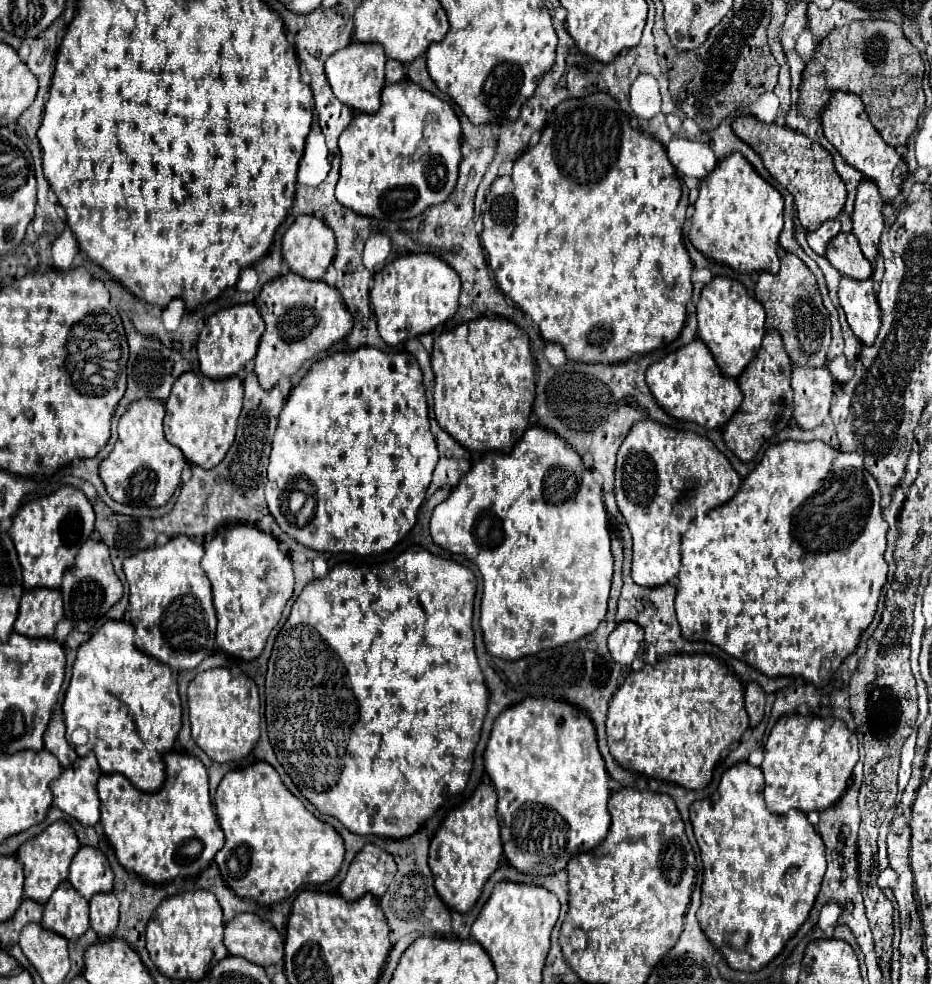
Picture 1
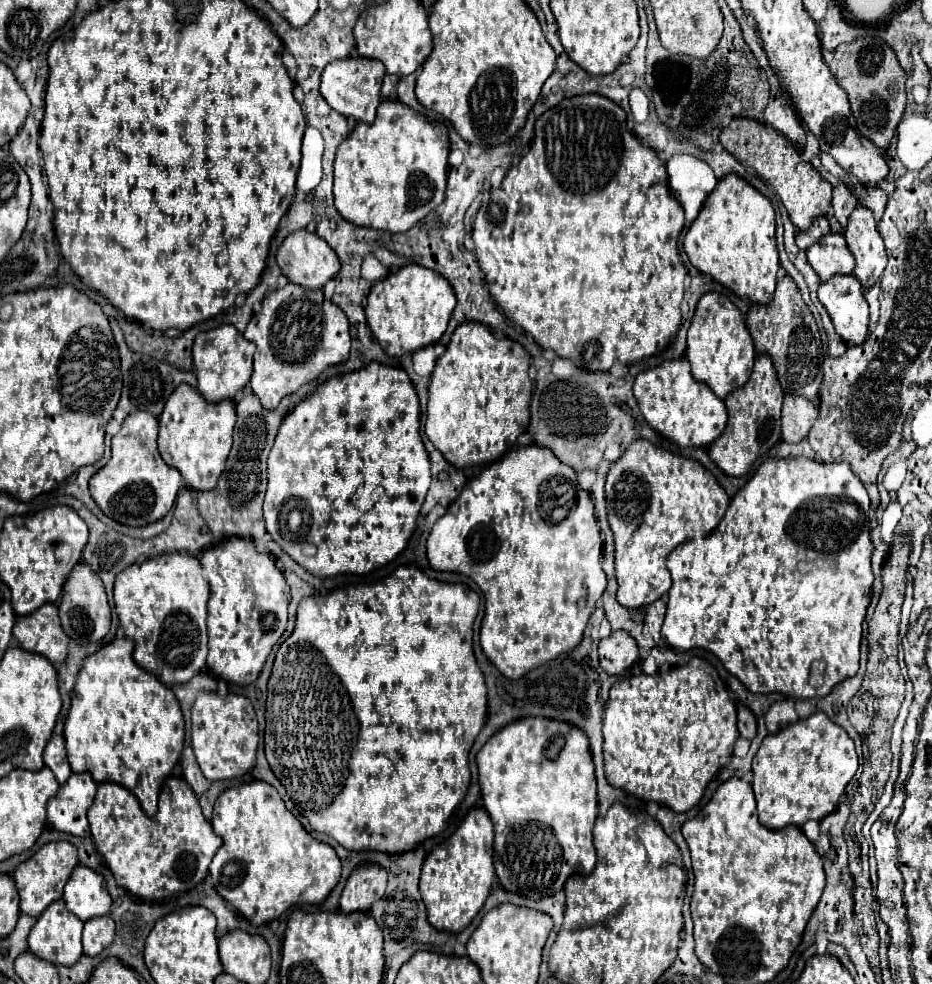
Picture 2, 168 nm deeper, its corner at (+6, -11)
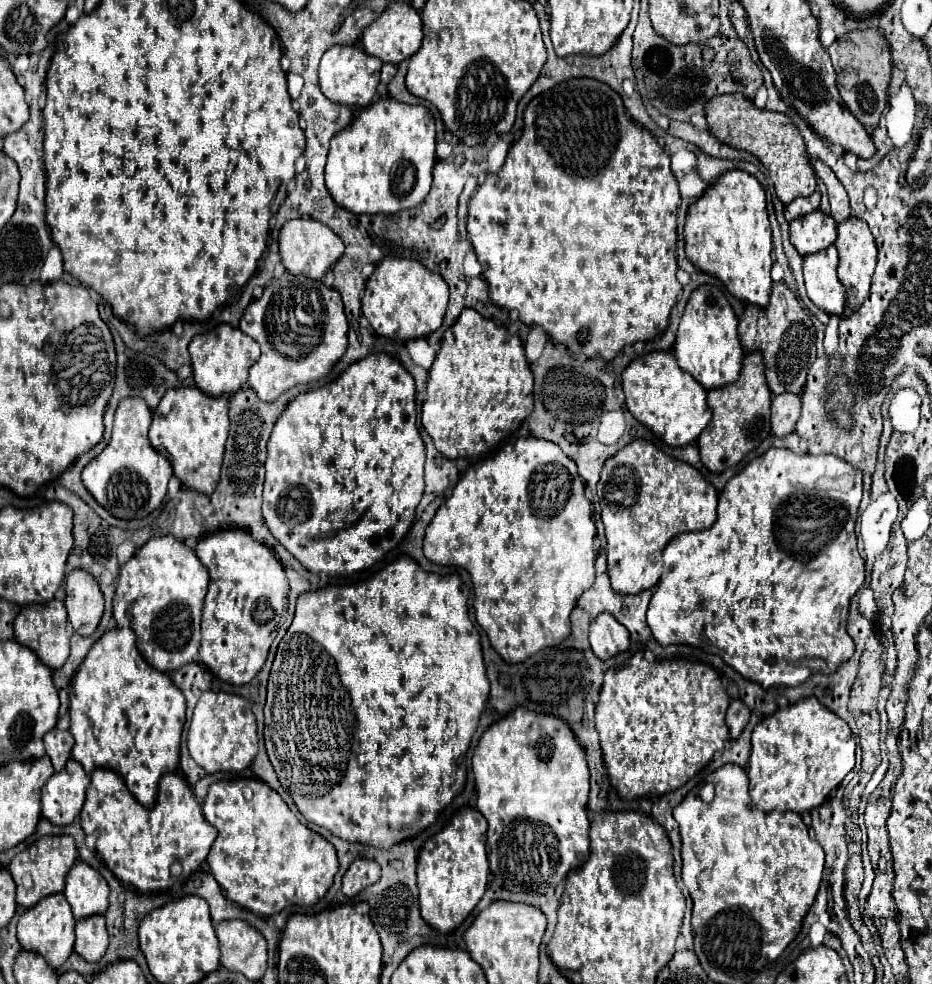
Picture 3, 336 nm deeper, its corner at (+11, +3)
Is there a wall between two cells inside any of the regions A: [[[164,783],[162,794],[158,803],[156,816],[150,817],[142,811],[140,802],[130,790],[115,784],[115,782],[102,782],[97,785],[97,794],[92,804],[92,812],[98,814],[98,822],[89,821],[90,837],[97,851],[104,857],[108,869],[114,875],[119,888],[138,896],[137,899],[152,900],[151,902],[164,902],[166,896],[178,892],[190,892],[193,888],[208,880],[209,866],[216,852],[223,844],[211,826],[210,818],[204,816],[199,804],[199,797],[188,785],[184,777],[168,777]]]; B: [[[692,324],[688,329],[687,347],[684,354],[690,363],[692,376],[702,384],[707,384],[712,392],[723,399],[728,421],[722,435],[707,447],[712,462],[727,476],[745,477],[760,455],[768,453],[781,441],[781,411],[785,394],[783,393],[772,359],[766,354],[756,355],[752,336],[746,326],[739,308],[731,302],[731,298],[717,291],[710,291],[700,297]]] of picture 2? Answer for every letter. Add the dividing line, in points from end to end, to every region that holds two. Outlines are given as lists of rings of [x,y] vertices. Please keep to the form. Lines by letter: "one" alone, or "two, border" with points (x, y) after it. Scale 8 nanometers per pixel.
A: one
B: two, border (757, 355), (754, 358), (747, 380), (722, 398)

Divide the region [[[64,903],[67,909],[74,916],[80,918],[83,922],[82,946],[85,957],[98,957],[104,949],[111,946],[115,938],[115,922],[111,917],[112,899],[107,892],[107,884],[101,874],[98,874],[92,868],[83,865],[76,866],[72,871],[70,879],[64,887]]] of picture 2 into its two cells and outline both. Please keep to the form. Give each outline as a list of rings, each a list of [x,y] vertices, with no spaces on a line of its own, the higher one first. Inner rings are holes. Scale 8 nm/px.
[[[83,865],[76,866],[64,887],[64,903],[83,923],[98,917],[111,915],[112,899],[101,874]]]
[[[111,915],[98,916],[83,923],[82,946],[85,957],[98,957],[115,938],[115,922]]]

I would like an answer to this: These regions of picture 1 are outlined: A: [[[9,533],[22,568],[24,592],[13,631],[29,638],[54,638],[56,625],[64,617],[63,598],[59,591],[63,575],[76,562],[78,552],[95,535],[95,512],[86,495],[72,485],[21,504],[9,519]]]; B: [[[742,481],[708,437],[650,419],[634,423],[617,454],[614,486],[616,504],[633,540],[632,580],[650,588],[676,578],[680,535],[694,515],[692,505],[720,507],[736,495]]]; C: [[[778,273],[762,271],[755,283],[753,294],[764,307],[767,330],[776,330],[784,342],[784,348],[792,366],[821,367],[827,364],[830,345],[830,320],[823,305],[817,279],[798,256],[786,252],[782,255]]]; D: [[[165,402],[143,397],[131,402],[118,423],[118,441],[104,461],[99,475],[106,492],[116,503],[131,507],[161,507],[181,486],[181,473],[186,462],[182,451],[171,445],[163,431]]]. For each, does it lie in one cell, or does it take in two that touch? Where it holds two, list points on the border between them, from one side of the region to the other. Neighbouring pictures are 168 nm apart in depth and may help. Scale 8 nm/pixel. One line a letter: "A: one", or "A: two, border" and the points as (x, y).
A: two, border (58, 589), (35, 586), (25, 590)
B: one
C: one
D: one

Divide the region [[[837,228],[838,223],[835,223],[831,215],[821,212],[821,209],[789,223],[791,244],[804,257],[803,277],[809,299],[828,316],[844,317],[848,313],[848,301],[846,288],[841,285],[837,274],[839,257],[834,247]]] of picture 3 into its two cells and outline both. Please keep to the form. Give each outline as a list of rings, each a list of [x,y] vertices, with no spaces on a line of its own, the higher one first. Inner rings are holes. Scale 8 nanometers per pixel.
[[[820,209],[789,223],[790,241],[801,256],[813,255],[825,248],[834,247],[837,228],[838,223],[831,215]]]
[[[836,247],[825,248],[813,255],[804,256],[803,277],[809,299],[828,316],[844,317],[848,313],[846,288],[841,285],[837,274],[839,263]]]

